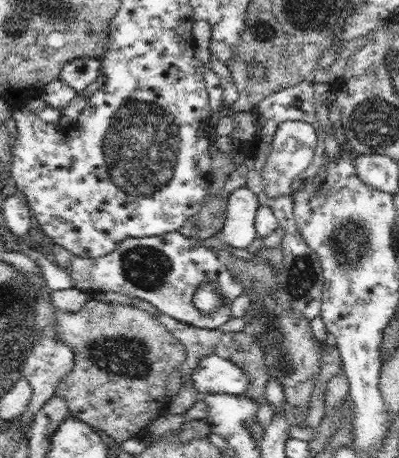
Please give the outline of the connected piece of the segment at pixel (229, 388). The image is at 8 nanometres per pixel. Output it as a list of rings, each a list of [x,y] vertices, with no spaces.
[[[216,354],[203,357],[191,373],[197,395],[222,393],[235,394],[241,398],[251,385],[247,373]]]

